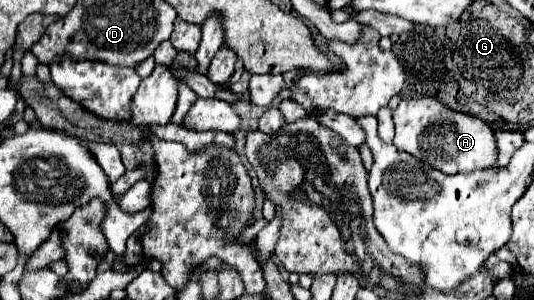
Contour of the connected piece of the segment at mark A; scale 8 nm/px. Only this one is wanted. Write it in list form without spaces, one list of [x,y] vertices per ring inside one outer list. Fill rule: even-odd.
[[[436,98],[402,100],[394,110],[394,124],[396,124],[394,146],[420,158],[422,162],[432,164],[434,170],[440,170],[442,174],[460,174],[478,168],[494,168],[496,162],[494,130],[474,116],[458,114],[446,108]]]

